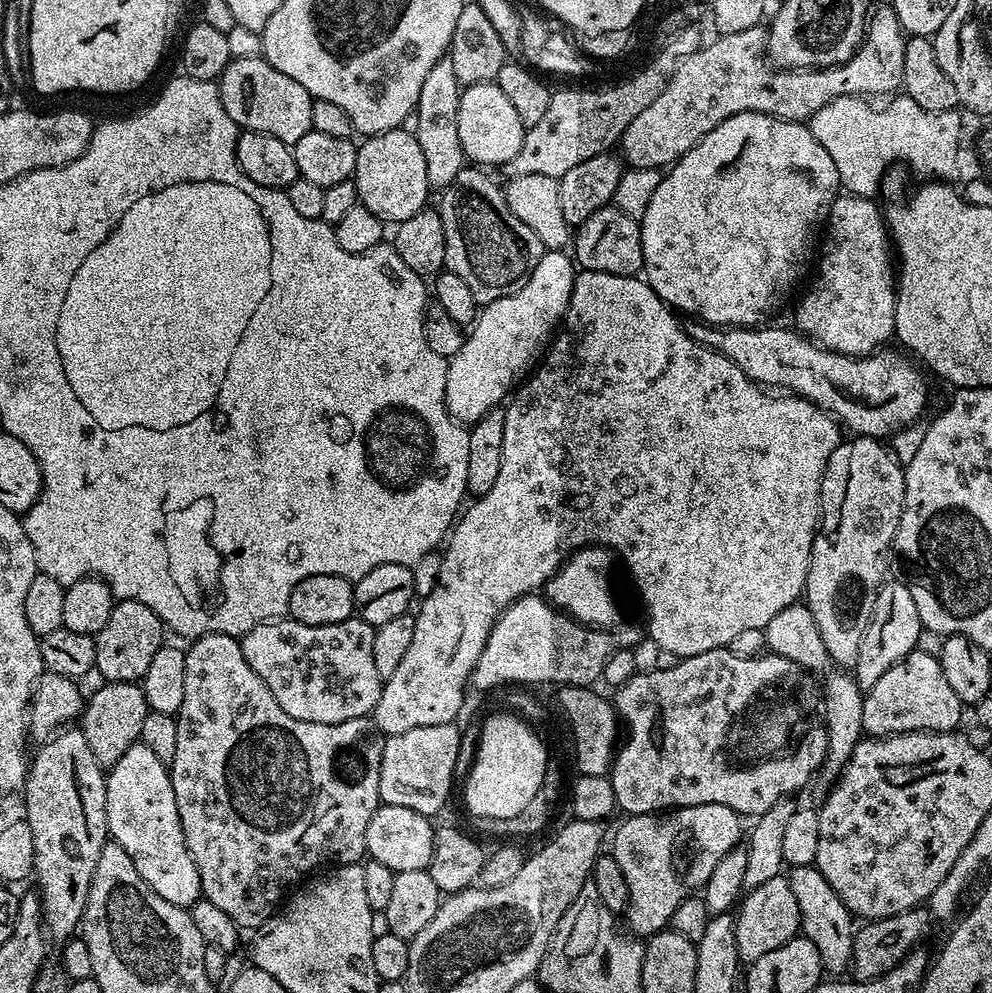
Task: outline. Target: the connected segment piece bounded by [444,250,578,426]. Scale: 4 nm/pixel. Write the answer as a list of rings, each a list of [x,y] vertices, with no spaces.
[[[545,251],[522,290],[479,309],[476,323],[467,329],[462,350],[448,360],[444,401],[452,417],[471,426],[482,414],[501,407],[509,399],[513,389],[537,367],[542,353],[561,327],[577,275],[577,265],[567,251]]]

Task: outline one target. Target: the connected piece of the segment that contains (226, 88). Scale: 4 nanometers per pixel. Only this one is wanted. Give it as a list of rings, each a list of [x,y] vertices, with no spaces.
[[[263,55],[237,56],[229,60],[218,83],[222,106],[226,114],[230,114],[230,118],[236,123],[237,129],[274,134],[278,142],[286,142],[290,146],[296,144],[298,138],[302,138],[302,134],[312,131],[310,110],[314,97],[299,82],[294,82],[294,78],[282,74],[282,70],[274,70],[274,66],[270,66],[270,62],[265,60]]]

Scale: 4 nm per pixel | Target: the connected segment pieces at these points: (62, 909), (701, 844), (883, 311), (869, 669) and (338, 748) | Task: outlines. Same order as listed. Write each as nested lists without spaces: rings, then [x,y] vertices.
[[[68,726],[43,741],[40,748],[31,757],[28,765],[28,779],[24,781],[24,812],[30,834],[34,834],[34,850],[36,851],[35,879],[40,879],[38,895],[44,914],[44,923],[49,937],[63,942],[77,931],[84,918],[84,907],[88,901],[88,891],[94,878],[94,866],[98,866],[98,854],[102,854],[102,846],[109,843],[108,823],[106,822],[106,779],[105,769],[90,751],[86,743],[83,727]]]
[[[707,804],[674,808],[646,816],[628,816],[612,840],[610,854],[626,877],[629,933],[649,938],[672,923],[674,910],[714,874],[714,866],[742,840],[742,817],[730,806]]]
[[[851,194],[837,195],[830,206],[826,227],[819,245],[820,256],[815,261],[816,277],[808,293],[796,304],[796,324],[803,335],[821,348],[828,348],[843,356],[870,356],[883,349],[884,344],[896,335],[896,277],[894,256],[890,251],[890,233],[885,213],[875,204],[875,199]]]
[[[886,582],[878,590],[874,598],[874,614],[870,618],[870,626],[862,638],[862,646],[858,650],[858,658],[854,665],[854,675],[862,690],[870,689],[890,666],[902,662],[910,653],[916,651],[918,634],[921,630],[918,618],[918,606],[914,606],[914,598],[907,584],[903,582]]]
[[[226,634],[197,636],[189,644],[192,645],[187,645],[184,654],[186,658],[186,694],[182,697],[179,712],[175,715],[178,726],[178,743],[170,765],[174,802],[178,806],[178,818],[182,822],[184,841],[194,858],[194,866],[198,866],[203,899],[214,902],[214,906],[218,906],[218,910],[230,914],[232,921],[241,929],[255,930],[272,917],[272,913],[285,899],[289,889],[299,885],[309,874],[315,873],[317,871],[315,868],[319,864],[339,866],[355,864],[365,859],[366,826],[370,826],[370,818],[374,818],[374,810],[379,808],[382,803],[378,790],[378,774],[380,773],[384,740],[381,733],[376,730],[375,720],[366,716],[350,718],[350,722],[334,722],[333,724],[302,722],[298,718],[290,718],[290,714],[286,714],[286,710],[282,710],[282,706],[278,706],[278,702],[274,702],[274,694],[270,694],[270,686],[266,686],[266,682],[262,682],[262,678],[258,678],[258,674],[254,674],[254,670],[250,670],[250,666],[244,661],[239,639],[235,636]]]

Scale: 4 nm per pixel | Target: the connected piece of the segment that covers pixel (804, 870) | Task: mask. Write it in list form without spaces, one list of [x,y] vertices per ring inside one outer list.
[[[813,865],[792,868],[787,873],[790,890],[794,890],[794,898],[798,901],[800,911],[800,932],[818,949],[820,967],[825,973],[849,971],[854,950],[854,917],[838,898],[834,886],[822,878],[822,874]]]

